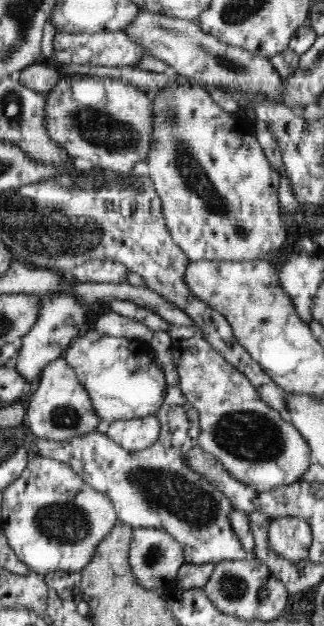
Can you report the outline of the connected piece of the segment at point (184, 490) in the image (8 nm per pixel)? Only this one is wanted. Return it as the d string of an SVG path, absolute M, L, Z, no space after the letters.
M178 385L165 386L164 403L159 407L155 416L160 422L160 434L156 442L143 450L128 451L118 446L107 435L97 431L85 434L81 438L63 440L37 440L39 457L52 458L69 465L95 492L109 497L119 520L135 528L163 529L179 541L187 563L217 564L228 560L245 560L249 558L241 541L237 538L228 519L229 511L233 510L227 497L219 490L212 488L208 481L200 480L196 473L188 468L181 460L184 452L199 446L200 434L199 413L187 400Z

